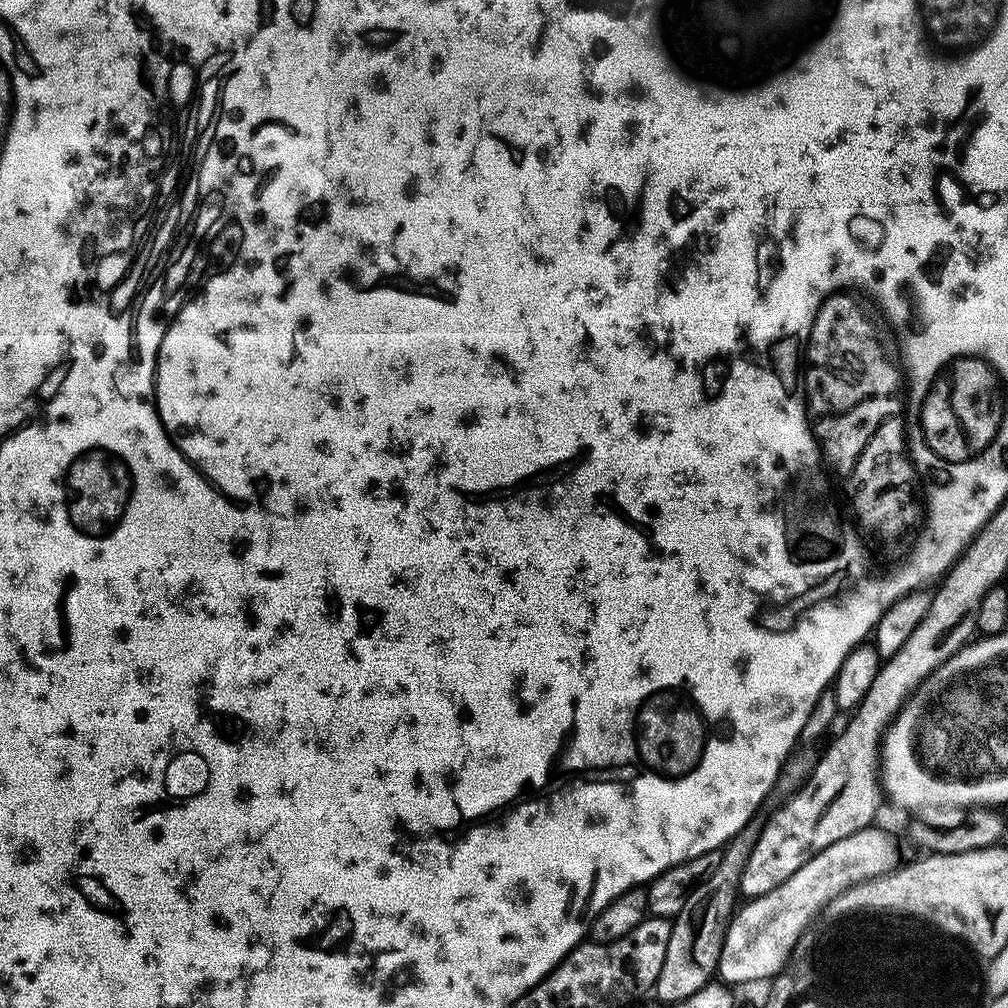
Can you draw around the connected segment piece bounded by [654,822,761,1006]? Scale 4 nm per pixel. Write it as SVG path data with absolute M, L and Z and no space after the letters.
M753 822L728 841L718 862L718 870L714 870L710 878L703 880L693 890L690 898L686 898L686 906L682 906L682 910L672 920L670 946L666 946L666 962L662 962L662 970L654 989L654 996L665 1000L668 1006L675 1006L679 1000L690 998L690 994L702 990L717 975L722 942L728 929L728 921L734 915L740 879L752 847L760 837L760 829L761 825Z

